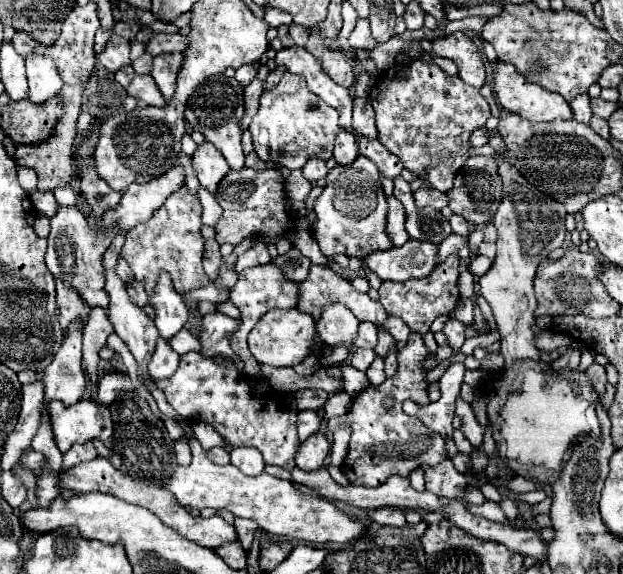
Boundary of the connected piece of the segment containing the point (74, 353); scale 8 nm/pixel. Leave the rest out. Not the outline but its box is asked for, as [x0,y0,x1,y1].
[44,322,86,406]

